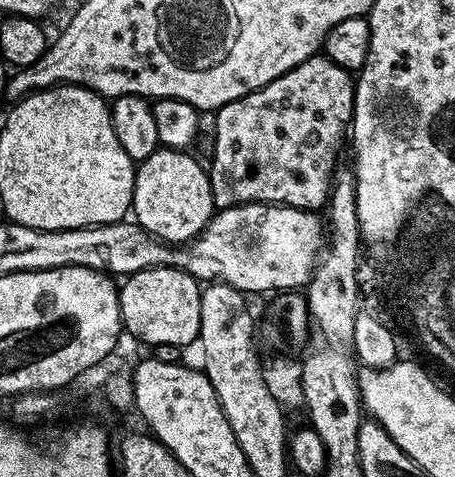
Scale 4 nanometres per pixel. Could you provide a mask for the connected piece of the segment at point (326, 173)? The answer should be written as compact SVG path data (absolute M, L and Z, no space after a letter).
M316 56L305 60L301 64L297 64L289 72L277 76L277 80L273 80L269 84L265 84L261 88L257 88L253 92L249 92L245 96L241 96L237 100L233 100L229 104L222 106L219 110L214 111L215 131L213 131L213 137L215 139L215 148L209 155L209 161L211 161L211 166L209 162L209 173L211 175L211 191L213 192L213 200L215 201L216 207L219 210L224 210L230 206L240 206L246 202L273 202L300 208L326 207L331 197L331 187L337 169L335 157L338 156L343 142L345 146L345 135L348 133L351 124L351 113L354 110L355 82L353 81L352 75L345 68L333 64L326 56Z

